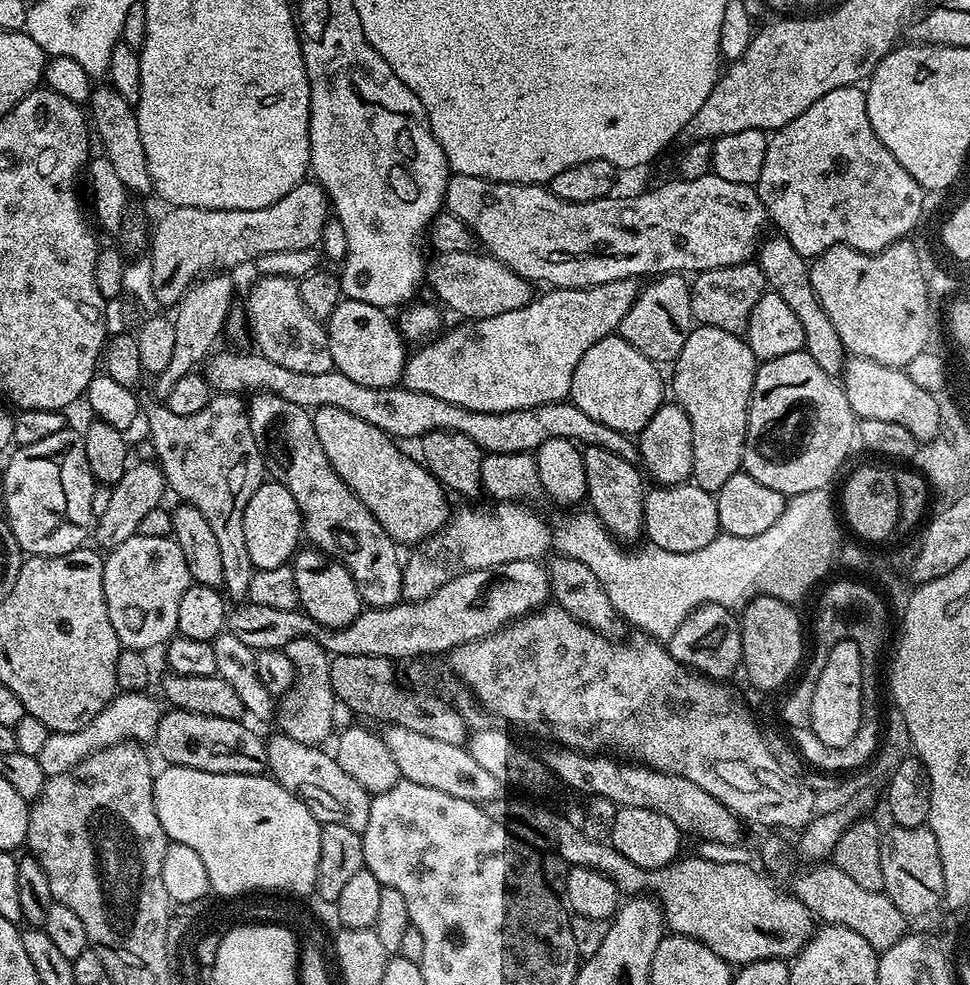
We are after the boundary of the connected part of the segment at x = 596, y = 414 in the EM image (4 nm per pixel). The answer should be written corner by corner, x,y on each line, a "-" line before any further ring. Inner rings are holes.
613,334
594,342
594,346
582,354
574,369
570,400
582,410
582,414
590,414
594,422
602,422
610,426
610,430
635,437
665,403
666,380
660,377
660,372
661,369
646,358
646,354
630,346
630,342
620,335

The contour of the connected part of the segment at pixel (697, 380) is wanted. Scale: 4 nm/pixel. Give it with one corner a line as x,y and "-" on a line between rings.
703,326
693,327
692,333
686,338
686,342
680,351
680,357
674,362
676,373
673,374
672,380
670,376
670,392
674,395
675,403
679,404
690,420
690,430
692,431
692,449
694,450
694,458
692,459
692,474
690,477
691,483
697,484
702,490
710,493
717,493
722,486
726,486
726,482
734,473
741,471
744,463
744,445
748,435
748,403
752,400
752,387
754,386
754,378
758,361
754,353
750,350
747,339
741,338
737,333
727,332
721,328
706,328

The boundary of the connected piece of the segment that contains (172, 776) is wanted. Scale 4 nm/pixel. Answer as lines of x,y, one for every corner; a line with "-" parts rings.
164,766
155,773
152,789
154,790
154,810
158,814
158,822
162,822
162,830
168,835
169,841
182,846
190,846
190,850
198,853
202,858
202,866
206,866
206,874
210,878
210,889
220,896
236,896
239,892
252,892
255,888
273,888
276,892
297,892
304,896
311,893
316,886
318,874
318,846
320,845
321,823
316,815
290,790
286,790
272,779
271,775
261,774
247,776
246,774
218,774
217,772
203,772
193,768
179,766

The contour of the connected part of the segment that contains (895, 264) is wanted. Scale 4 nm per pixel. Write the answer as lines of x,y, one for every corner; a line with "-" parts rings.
906,238
880,252
860,252
835,244
810,264
812,288
834,322
845,353
901,369
911,360
910,340
916,340
916,328
920,328
920,316
910,316
910,280
918,274
922,274
922,266
916,267

